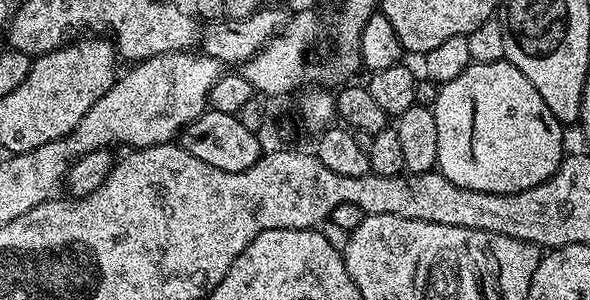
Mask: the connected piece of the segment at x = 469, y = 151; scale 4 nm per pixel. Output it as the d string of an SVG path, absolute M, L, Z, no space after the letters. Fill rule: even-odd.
M507 61L494 63L475 63L468 66L458 79L450 79L439 86L436 102L430 108L434 115L434 123L438 123L438 155L436 169L450 183L458 183L458 187L466 187L470 191L483 193L517 193L530 187L538 187L560 166L566 156L564 149L565 126L546 107L542 95L534 91L534 83Z

